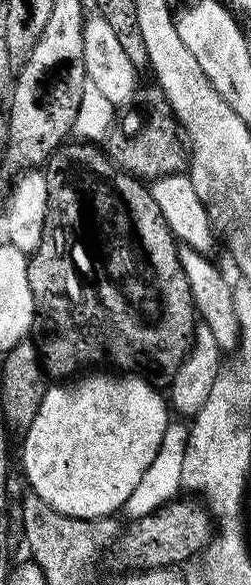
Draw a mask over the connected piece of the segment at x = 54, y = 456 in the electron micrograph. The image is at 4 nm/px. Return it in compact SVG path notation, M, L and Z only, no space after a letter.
M94 373L91 377L79 376L69 383L51 384L40 403L36 419L32 419L24 431L22 469L30 484L27 486L40 495L48 507L64 515L72 515L76 519L96 519L117 514L132 491L136 490L144 471L151 466L152 459L160 450L165 429L172 422L167 398L163 394L161 397L151 382L137 375L118 376L122 377Z

